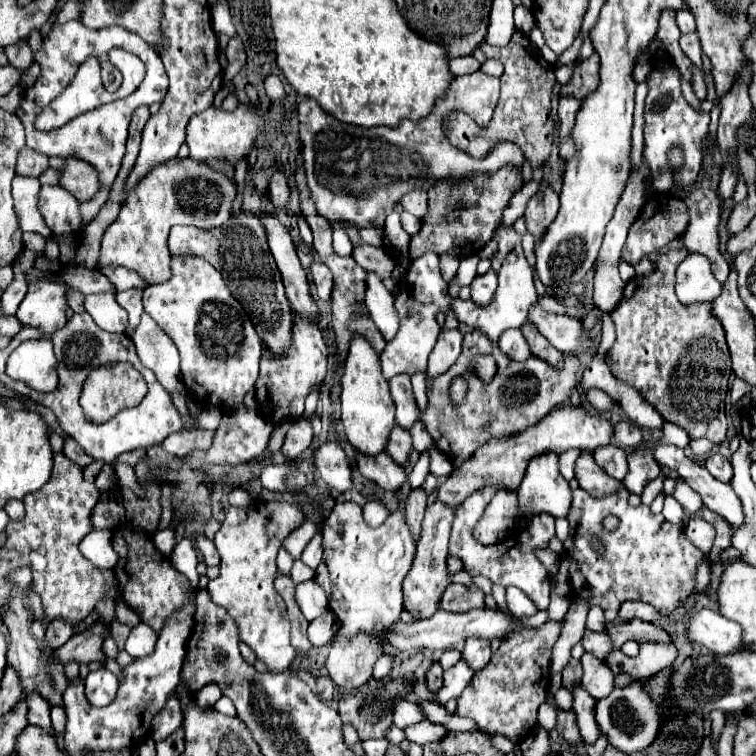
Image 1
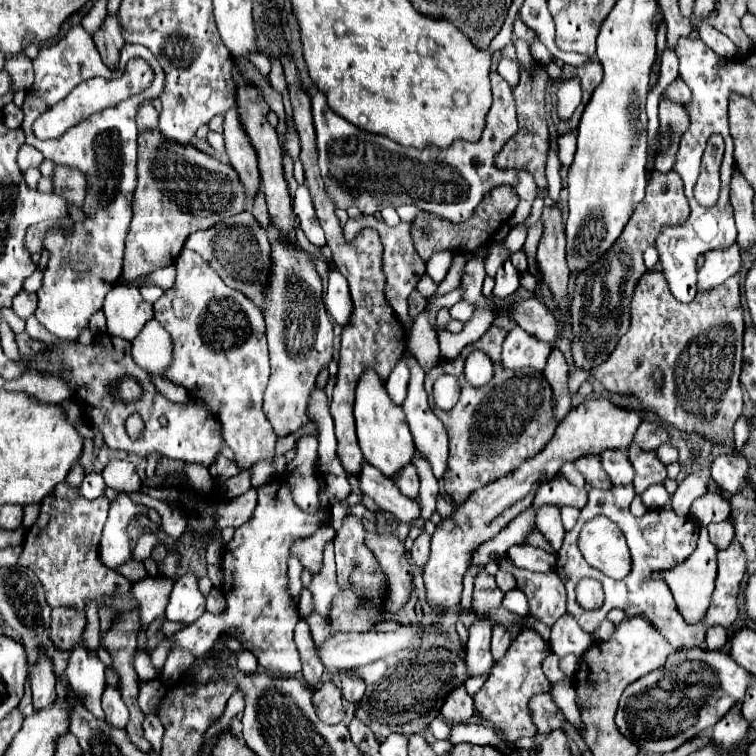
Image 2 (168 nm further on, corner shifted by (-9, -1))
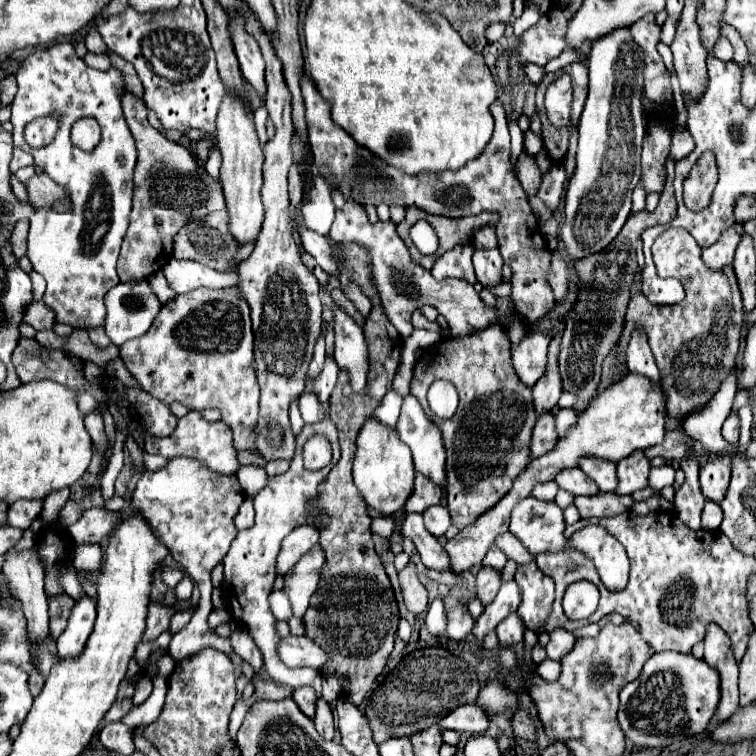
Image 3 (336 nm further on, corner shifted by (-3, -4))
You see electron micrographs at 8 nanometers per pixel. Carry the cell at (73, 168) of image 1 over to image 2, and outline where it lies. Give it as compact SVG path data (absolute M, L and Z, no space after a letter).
M56 165L54 169L54 193L62 195L68 203L82 207L86 199L86 175L82 175L78 169Z

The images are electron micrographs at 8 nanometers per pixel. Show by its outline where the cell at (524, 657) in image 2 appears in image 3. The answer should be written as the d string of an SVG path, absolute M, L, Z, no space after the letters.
M490 680L478 694L478 704L494 710L494 712L506 712L506 710L514 710L516 708L516 694L502 686L498 680Z

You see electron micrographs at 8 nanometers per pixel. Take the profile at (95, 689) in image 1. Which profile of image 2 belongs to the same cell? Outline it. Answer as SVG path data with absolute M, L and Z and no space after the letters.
M114 685L104 687L104 695L102 695L102 709L106 713L106 719L110 721L110 725L124 729L128 723L128 707L120 695L120 691Z

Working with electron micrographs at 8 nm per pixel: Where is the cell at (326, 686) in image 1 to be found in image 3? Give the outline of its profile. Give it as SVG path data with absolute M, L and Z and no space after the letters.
M318 700L314 724L316 724L318 734L320 734L324 740L332 740L332 738L334 738L334 732L336 732L336 730L334 730L334 718L332 718L332 712L330 712L326 700Z

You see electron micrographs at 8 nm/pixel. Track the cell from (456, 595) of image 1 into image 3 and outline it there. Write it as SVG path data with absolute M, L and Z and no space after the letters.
M484 566L478 572L478 576L476 576L476 596L482 600L484 606L488 606L496 598L498 590L500 590L500 584L502 584L502 580L500 580L498 570L494 570L490 566Z

